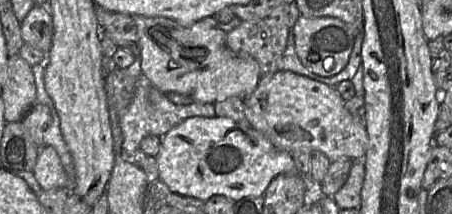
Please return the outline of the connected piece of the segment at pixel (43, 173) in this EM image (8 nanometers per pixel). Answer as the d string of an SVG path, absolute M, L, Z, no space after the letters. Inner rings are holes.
M44 146L40 149L33 173L43 190L69 186L68 175L57 151L52 146Z

